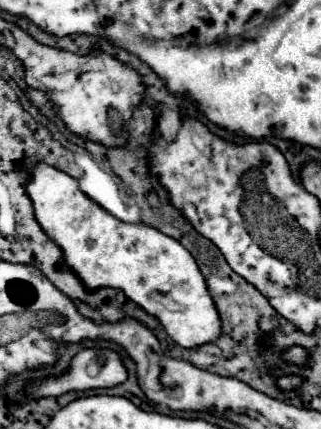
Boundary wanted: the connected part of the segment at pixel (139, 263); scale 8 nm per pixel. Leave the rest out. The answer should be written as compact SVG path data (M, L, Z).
M47 163L33 167L25 191L33 203L37 223L61 249L61 263L89 289L121 289L131 301L155 315L167 335L181 347L197 347L219 337L221 323L205 279L191 253L179 241L151 225L115 219L91 201L73 177Z

